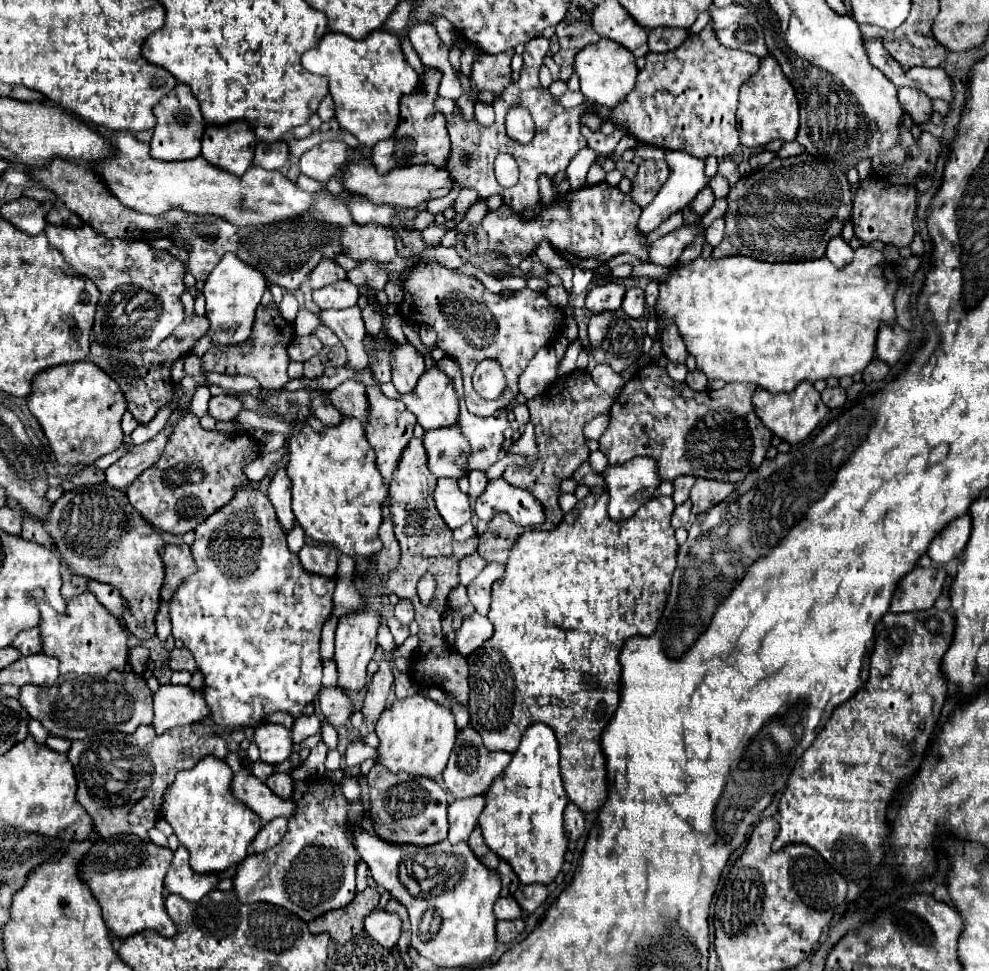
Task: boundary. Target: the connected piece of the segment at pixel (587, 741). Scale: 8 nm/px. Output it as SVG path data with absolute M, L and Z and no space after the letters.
M602 492L598 496L588 494L584 500L578 500L574 510L570 510L568 514L564 514L562 522L550 530L550 532L524 532L518 540L518 544L514 546L506 572L502 576L500 582L496 582L496 586L492 586L492 604L490 604L490 612L488 618L494 624L494 636L484 642L480 646L480 650L476 650L474 654L468 656L468 666L470 666L470 702L468 702L468 712L470 712L470 726L480 734L480 738L484 740L484 746L488 750L504 750L514 754L518 748L518 742L524 734L524 730L528 728L530 722L542 722L548 724L560 744L560 772L562 772L562 782L564 782L564 790L568 794L568 800L574 802L582 812L594 812L598 810L608 798L608 782L606 782L606 760L600 748L600 732L608 726L610 718L614 716L616 708L618 708L618 698L620 698L620 662L618 662L618 654L624 646L624 642L632 636L650 636L654 634L658 620L662 616L666 598L670 594L670 580L672 580L672 572L676 568L676 538L674 538L674 528L670 526L670 518L672 518L672 510L674 510L674 502L670 496L660 496L654 498L650 502L646 502L644 506L640 506L640 510L622 522L612 522L608 518L606 512L608 506L608 494Z

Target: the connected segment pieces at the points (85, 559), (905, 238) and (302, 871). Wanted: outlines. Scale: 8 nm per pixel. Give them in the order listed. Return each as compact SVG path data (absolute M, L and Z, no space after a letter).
M108 484L74 488L70 492L64 492L52 504L52 508L46 514L42 524L60 554L60 562L72 574L82 574L92 580L106 582L106 584L118 588L126 600L126 610L122 612L122 620L124 620L126 628L140 640L152 638L156 634L154 632L154 616L158 612L160 588L164 582L164 566L162 566L162 558L158 554L158 550L164 546L164 540L136 510L132 510L132 504L128 502L126 494L122 494L120 490L114 490Z
M874 178L860 180L858 190L854 194L850 220L854 224L854 234L862 244L880 240L896 248L910 246L914 236L914 226L912 226L914 216L916 216L916 190L912 186L896 186L886 180L874 180Z
M324 776L296 780L292 798L296 802L296 812L292 818L288 818L286 838L264 854L250 854L236 868L234 894L244 904L268 902L268 904L292 910L294 914L304 918L304 922L310 922L320 914L326 914L328 910L348 906L348 902L352 902L352 898L356 896L356 864L360 862L360 854L356 846L352 846L348 828L362 824L364 806L362 802L348 802L342 794L342 786L338 782L332 782L330 778L326 780Z

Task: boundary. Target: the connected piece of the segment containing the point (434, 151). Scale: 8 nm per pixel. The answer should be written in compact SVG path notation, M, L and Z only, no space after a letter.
M428 70L422 76L422 88L420 92L412 96L404 96L400 102L400 124L392 138L378 142L372 148L372 162L376 170L388 172L396 166L412 166L412 164L434 164L434 166L446 166L446 158L450 152L450 138L446 130L444 116L434 108L434 100L438 98L438 82L440 82L438 70Z

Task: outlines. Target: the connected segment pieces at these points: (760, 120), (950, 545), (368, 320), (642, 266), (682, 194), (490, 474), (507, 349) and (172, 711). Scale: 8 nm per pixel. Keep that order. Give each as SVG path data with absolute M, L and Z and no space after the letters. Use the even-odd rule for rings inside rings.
M766 56L760 60L760 70L744 82L740 88L740 104L738 104L738 130L740 130L740 142L748 148L764 146L772 140L790 142L796 138L798 132L798 100L794 94L792 84L780 70L780 64Z
M964 514L960 518L954 518L944 530L940 530L940 534L936 534L936 538L928 546L928 556L932 558L932 562L946 564L956 558L970 538L970 528L970 514Z
M366 306L366 308L362 308L362 318L364 318L364 324L366 324L366 330L368 330L368 334L378 334L380 330L382 330L382 316L380 314L376 314L374 312L374 306Z
M628 254L628 262L632 266L630 278L660 278L660 280L668 278L668 268L640 262L640 258L632 258L630 254Z
M666 150L666 162L670 166L670 178L666 180L662 190L656 194L654 202L648 204L640 216L640 234L644 234L644 236L650 234L654 228L658 228L670 214L688 206L688 202L692 202L692 198L698 194L698 190L708 186L708 182L710 182L710 178L704 176L704 162L698 158L692 158L690 154Z
M506 456L506 458L502 458L500 462L496 462L492 468L488 468L488 470L486 470L486 478L488 478L488 480L500 478L500 476L502 476L502 472L504 472L504 468L506 468L510 462L526 464L526 460L524 460L524 458L520 458L520 456Z
M418 264L410 278L404 282L404 302L398 306L398 310L402 312L404 318L414 320L414 322L426 322L430 324L436 334L438 334L438 348L446 352L448 358L452 358L462 372L462 382L464 382L464 400L468 404L468 410L476 416L490 416L494 414L494 410L500 406L500 398L508 404L514 402L516 398L516 384L520 374L526 370L528 362L534 358L534 354L544 348L550 346L554 336L558 334L558 330L562 328L562 320L564 320L564 312L558 306L552 306L546 298L546 294L540 292L532 292L528 288L524 288L522 292L514 292L512 298L500 298L500 294L492 294L490 290L484 288L484 284L472 276L464 276L458 274L454 270L448 270L444 266L438 264ZM482 360L496 360L502 366L502 372L506 376L506 388L502 392L502 396L498 400L482 400L478 394L474 394L472 388L472 372L474 368L482 362Z
M164 684L154 692L154 720L156 734L174 726L200 722L208 716L208 706L202 692L192 692L188 686Z

